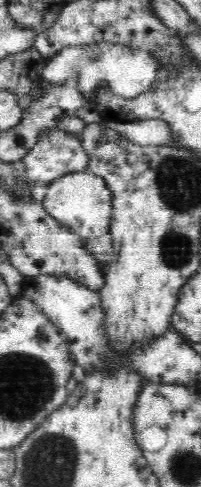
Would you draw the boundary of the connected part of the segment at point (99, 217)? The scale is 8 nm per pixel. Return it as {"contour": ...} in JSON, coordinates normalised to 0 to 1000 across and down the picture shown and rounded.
{"contour":[[[448,353],[299,361],[269,376],[239,378],[214,411],[234,435],[299,458],[378,474],[418,495],[547,476],[557,402],[517,370]]]}

